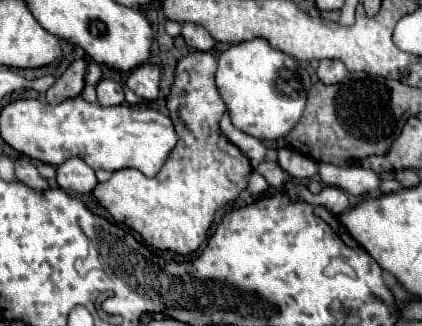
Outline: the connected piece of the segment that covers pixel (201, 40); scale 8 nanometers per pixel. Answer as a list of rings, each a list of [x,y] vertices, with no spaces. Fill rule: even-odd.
[[[182,25],[182,35],[190,47],[200,49],[200,51],[212,51],[216,45],[216,41],[210,37],[210,33],[196,25],[190,25],[190,27]]]

